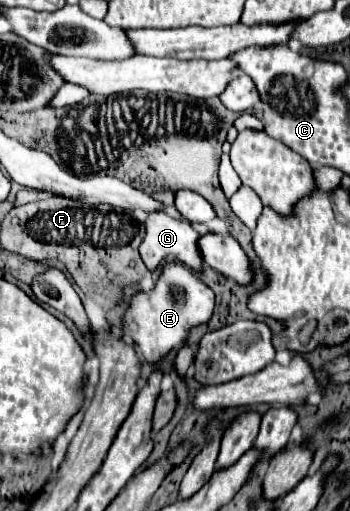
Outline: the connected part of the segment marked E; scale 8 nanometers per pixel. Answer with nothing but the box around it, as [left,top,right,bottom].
[121,261,215,365]

